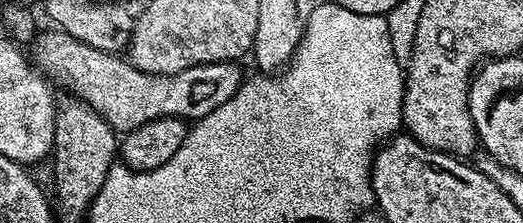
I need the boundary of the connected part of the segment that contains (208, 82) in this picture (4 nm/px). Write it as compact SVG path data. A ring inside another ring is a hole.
M42 30L33 39L32 62L40 68L46 80L52 81L58 88L66 87L69 90L66 92L89 103L91 109L99 112L118 133L130 131L159 117L175 117L186 121L207 117L207 113L229 101L243 82L243 74L237 67L239 65L233 61L200 63L170 75L152 75L134 67L128 58L120 54L101 51L66 31L49 30L53 31Z

